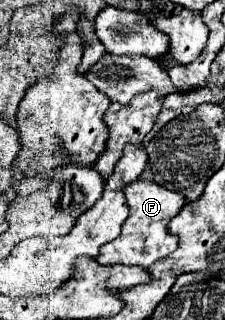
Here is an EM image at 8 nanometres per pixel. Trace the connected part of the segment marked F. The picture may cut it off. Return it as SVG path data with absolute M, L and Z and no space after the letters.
M137 179L123 187L129 205L129 217L121 227L121 235L105 245L101 245L97 261L111 265L111 263L125 263L125 265L141 265L149 267L155 261L167 257L177 247L177 237L169 231L169 221L181 211L185 205L185 197L179 191L169 191L163 185L157 185L147 179Z

